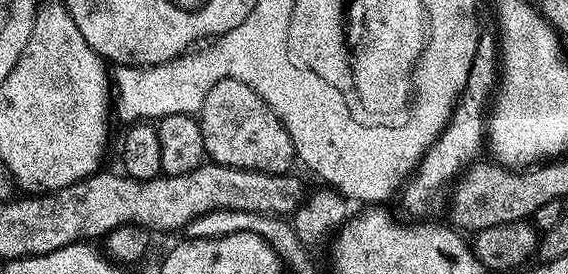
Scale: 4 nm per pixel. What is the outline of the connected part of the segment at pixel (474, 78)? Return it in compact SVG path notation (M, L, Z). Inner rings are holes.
M487 36L480 37L475 59L469 68L467 89L460 94L459 102L455 105L455 110L451 114L451 119L447 122L447 127L439 134L437 141L427 149L426 156L419 162L413 177L410 179L409 187L411 186L412 192L417 197L423 198L430 190L441 189L451 177L454 179L460 172L466 171L478 159L475 157L478 156L479 149L482 146L484 149L485 107L488 105L489 95L497 82L496 58L496 39L494 42L493 39L487 38ZM487 93L489 93L488 98ZM483 105L485 105L484 110Z

